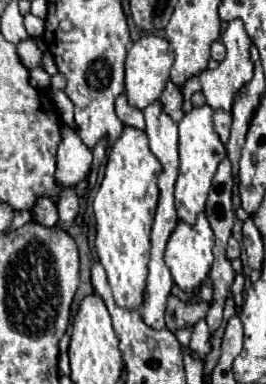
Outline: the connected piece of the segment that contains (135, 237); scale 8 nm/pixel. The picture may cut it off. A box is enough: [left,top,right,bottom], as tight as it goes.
[93,127,161,311]

